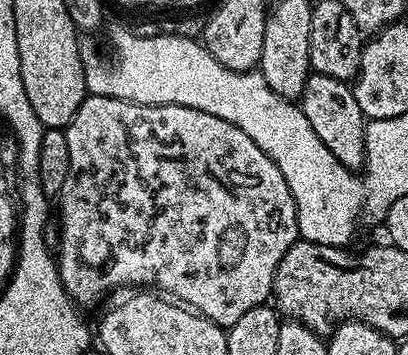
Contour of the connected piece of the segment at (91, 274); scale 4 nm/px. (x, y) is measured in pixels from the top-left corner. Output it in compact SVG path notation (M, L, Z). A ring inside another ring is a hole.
M92 94L84 98L81 108L77 108L73 120L65 128L65 134L67 134L67 175L64 176L63 187L59 190L59 254L57 250L57 265L61 276L61 284L76 307L95 306L110 290L119 290L122 286L131 286L127 288L158 288L164 295L178 300L182 305L194 310L196 314L203 314L211 322L216 322L216 324L224 328L230 328L233 324L237 324L237 320L241 320L241 316L245 316L245 312L249 312L249 308L264 305L272 297L275 273L281 264L281 256L285 256L285 252L289 252L291 245L299 238L295 201L289 192L289 184L285 184L285 176L281 176L281 168L277 168L277 164L273 164L273 160L269 160L269 156L265 156L265 152L261 152L261 148L257 148L257 144L253 144L253 140L249 140L249 136L245 136L245 132L241 132L241 128L229 124L229 120L221 120L221 116L209 116L209 112L201 112L197 108L142 106L136 102L126 102L120 98Z

